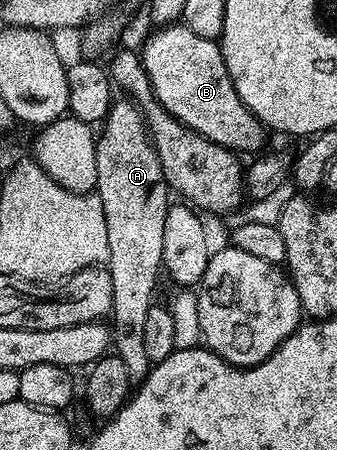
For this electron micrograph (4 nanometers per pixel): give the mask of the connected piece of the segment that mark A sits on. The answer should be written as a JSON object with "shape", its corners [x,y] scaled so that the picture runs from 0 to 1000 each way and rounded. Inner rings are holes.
{"shape":[[[335,222],[303,284],[309,298],[282,307],[288,384],[279,427],[303,442],[303,469],[315,478],[315,596],[332,640],[329,764],[341,791],[374,807],[392,849],[412,851],[445,818],[421,724],[457,676],[460,660],[451,658],[463,651],[463,622],[475,611],[481,616],[481,527],[504,458],[504,422],[463,329],[451,324],[439,276],[401,224]]]}

